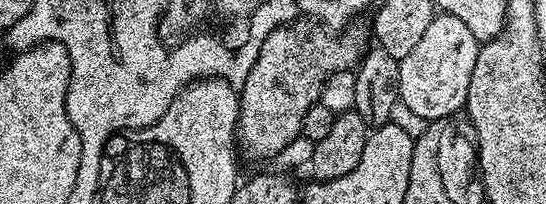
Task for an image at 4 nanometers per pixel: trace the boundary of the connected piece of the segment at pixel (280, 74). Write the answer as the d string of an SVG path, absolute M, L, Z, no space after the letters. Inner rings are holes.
M296 18L289 24L281 24L261 42L261 50L257 54L257 62L253 62L253 70L249 70L249 78L238 89L239 93L239 127L237 140L243 144L259 160L278 157L289 142L301 135L302 119L309 108L319 103L319 95L325 82L333 74L346 68L354 69L362 60L364 52L369 47L369 32L363 28L351 26L342 34L332 34L324 30L310 18Z

